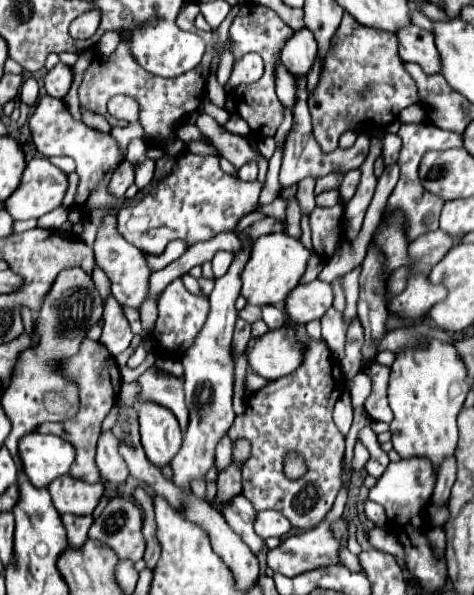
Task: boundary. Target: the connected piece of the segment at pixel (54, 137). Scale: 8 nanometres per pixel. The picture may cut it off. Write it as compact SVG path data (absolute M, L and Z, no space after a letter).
M49 95L39 97L39 101L33 109L33 115L29 117L29 129L31 129L31 139L37 147L37 151L41 151L43 155L45 153L47 153L47 157L67 155L67 157L75 159L75 171L79 175L79 191L77 191L75 209L79 209L81 213L89 213L95 207L123 201L123 199L113 199L107 193L107 183L121 161L119 147L111 135L101 135L99 131L89 129L85 123L75 121L71 117L71 113L67 111L65 103L61 99L49 97Z

